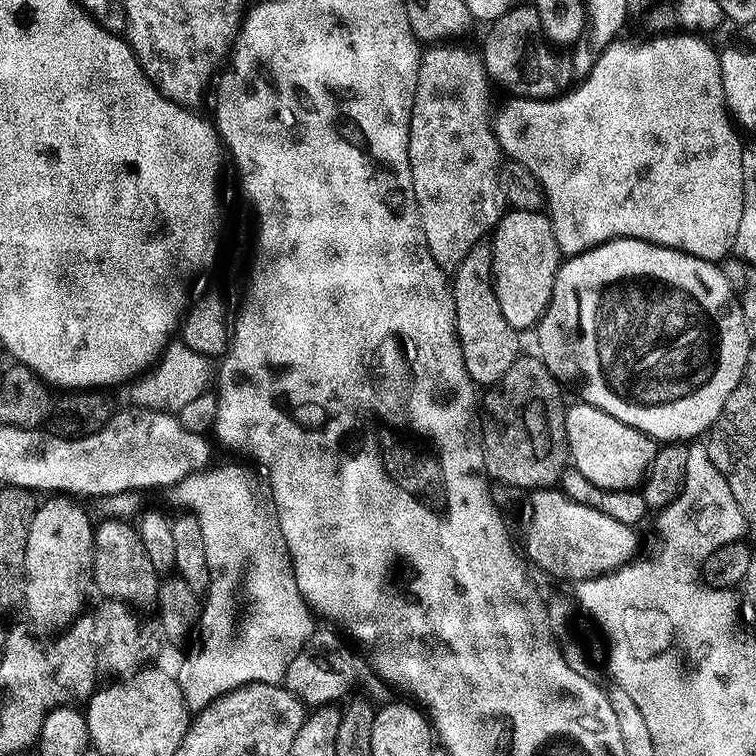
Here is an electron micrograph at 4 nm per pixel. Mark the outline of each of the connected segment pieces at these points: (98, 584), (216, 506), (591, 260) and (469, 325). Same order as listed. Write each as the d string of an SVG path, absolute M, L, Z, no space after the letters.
M104 520L101 522L101 524L99 521L99 523L95 525L94 531L96 533L96 537L94 538L94 550L92 551L92 579L94 581L95 591L100 591L102 594L101 597L109 600L121 600L123 604L135 606L137 609L144 608L147 606L147 604L155 605L158 600L157 596L159 594L162 576L161 573L154 570L154 565L150 563L150 557L146 554L146 546L142 546L142 538L140 537L139 527L137 527L135 523L127 524L127 522L124 520Z
M209 467L203 472L196 472L192 476L187 476L182 483L175 485L176 504L185 513L198 518L198 526L202 526L202 538L206 538L206 558L210 566L212 581L206 593L206 599L203 601L200 610L200 622L198 625L198 640L200 636L200 649L193 656L188 656L180 664L180 669L175 669L174 675L180 684L180 689L184 695L184 701L188 703L189 709L199 710L205 708L212 700L217 700L219 696L224 696L232 692L235 688L241 688L244 684L280 684L286 674L286 666L298 654L305 644L313 639L317 631L317 621L314 619L314 613L308 607L308 603L302 598L298 588L298 582L292 573L292 560L288 556L288 546L282 536L280 529L280 519L276 516L273 505L267 499L264 500L256 493L256 484L240 468L212 468Z
M607 240L597 248L567 257L556 272L552 297L544 311L544 317L534 329L534 335L536 344L540 347L540 359L557 380L565 385L576 383L580 387L579 399L583 403L598 410L606 410L610 418L618 418L618 422L626 422L626 426L642 430L657 442L692 442L703 437L715 425L724 415L726 398L730 398L746 370L750 347L748 327L740 309L737 289L730 277L724 273L723 267L717 266L712 260L679 252L676 248L661 248L659 244L651 244L645 240Z
M481 242L474 245L470 254L466 254L466 258L462 258L462 262L455 272L451 273L450 287L454 298L456 333L458 334L458 342L462 346L462 358L466 362L466 370L477 386L484 386L484 384L494 386L503 378L506 370L510 370L510 366L516 361L522 348L520 348L519 336L521 335L519 331L510 326L510 322L506 322L506 317L502 315L502 310L498 307L498 298L492 285L491 243Z

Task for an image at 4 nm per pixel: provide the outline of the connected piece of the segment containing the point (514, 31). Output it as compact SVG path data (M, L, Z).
M535 7L511 8L491 21L489 28L492 29L484 36L482 59L493 85L501 84L508 94L525 100L550 100L569 91L574 80L571 63L552 53L555 52L553 45L544 38Z

